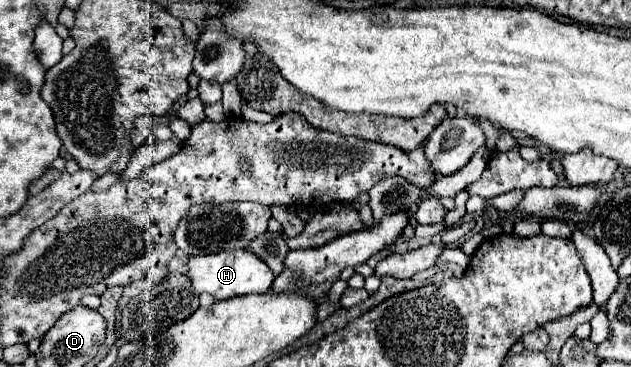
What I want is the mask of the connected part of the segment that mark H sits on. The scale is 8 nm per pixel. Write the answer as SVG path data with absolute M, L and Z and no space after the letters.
M221 251L213 255L199 255L189 259L189 279L197 293L211 293L215 299L231 299L249 293L265 293L275 275L269 265L249 251Z

